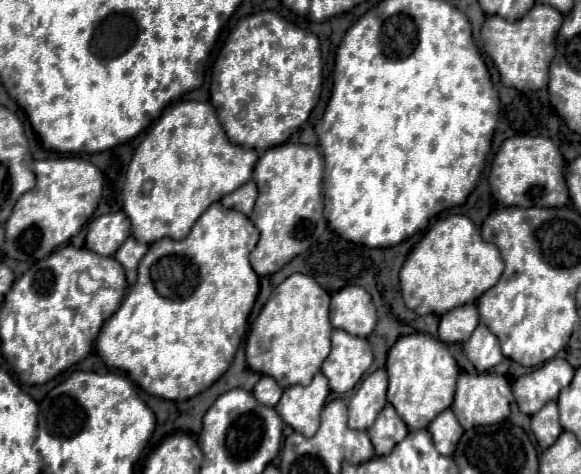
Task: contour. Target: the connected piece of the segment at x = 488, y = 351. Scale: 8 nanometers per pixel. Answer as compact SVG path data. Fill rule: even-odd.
M479 325L479 327L473 331L471 339L463 345L463 351L465 351L467 359L475 365L475 369L477 369L479 373L489 371L491 367L495 367L497 363L503 361L499 341L497 341L495 335L493 335L487 327L483 327L483 325Z

